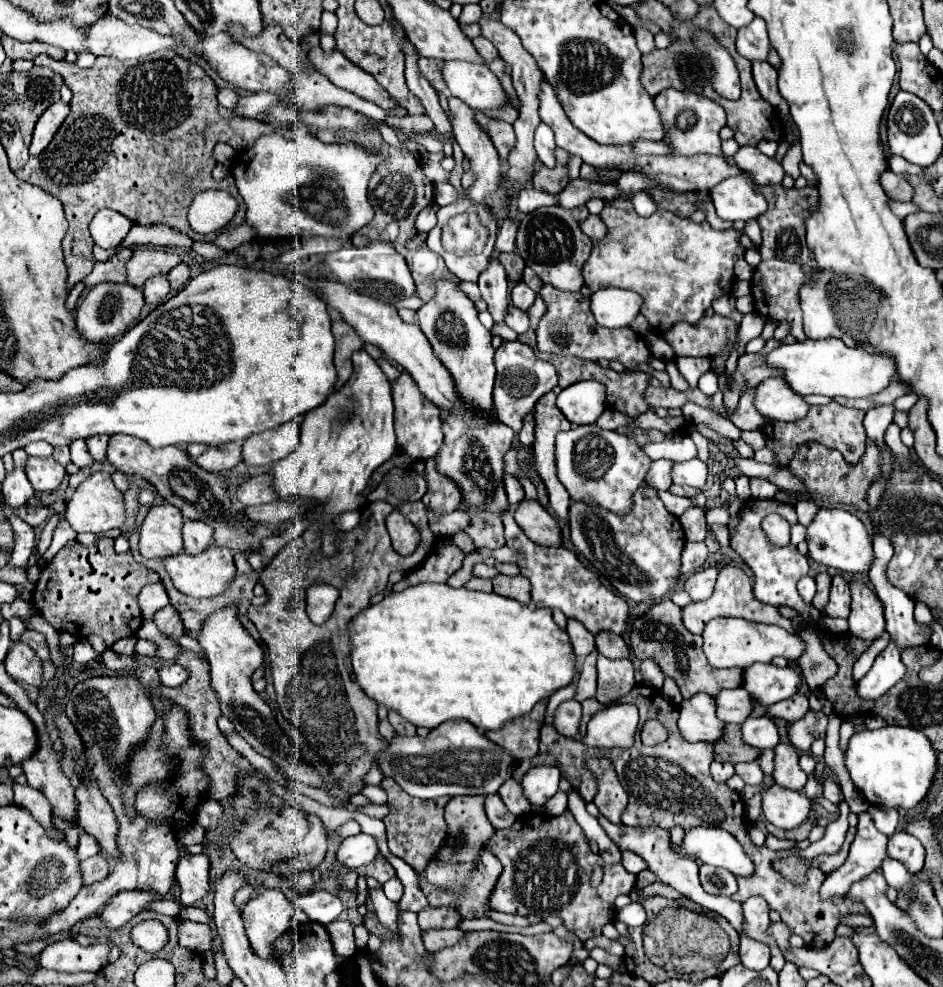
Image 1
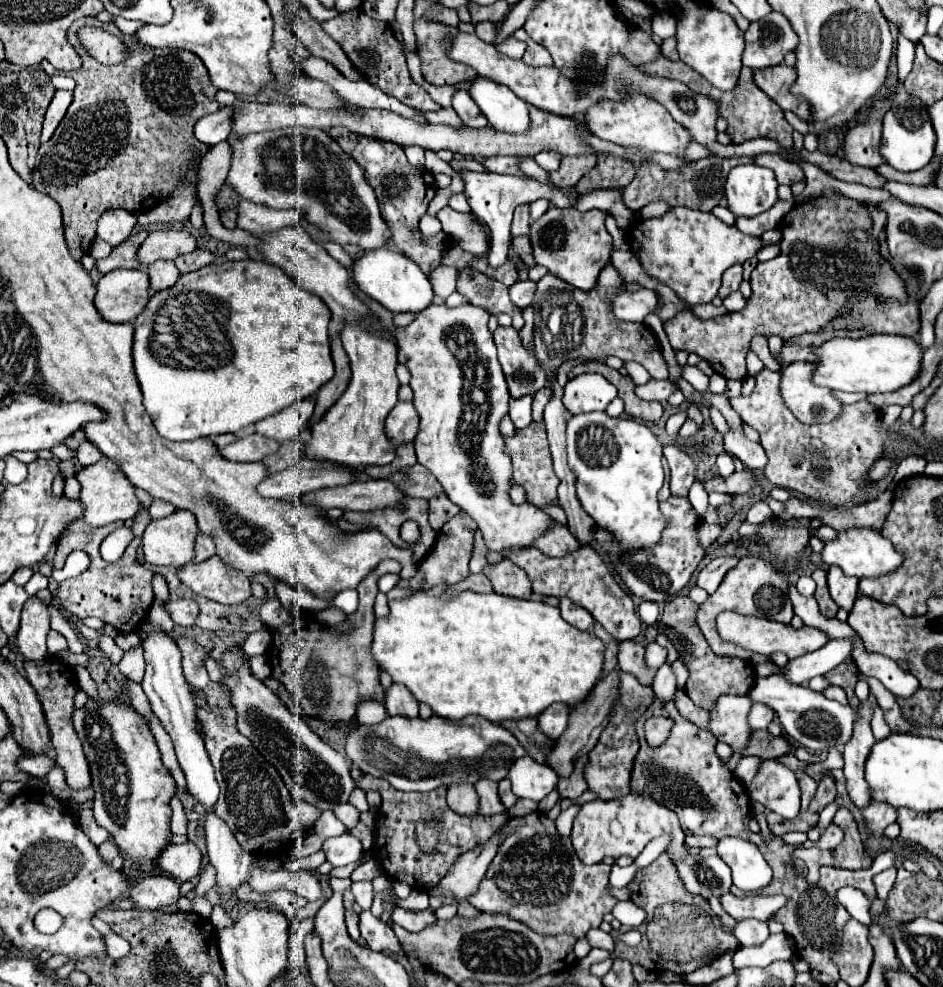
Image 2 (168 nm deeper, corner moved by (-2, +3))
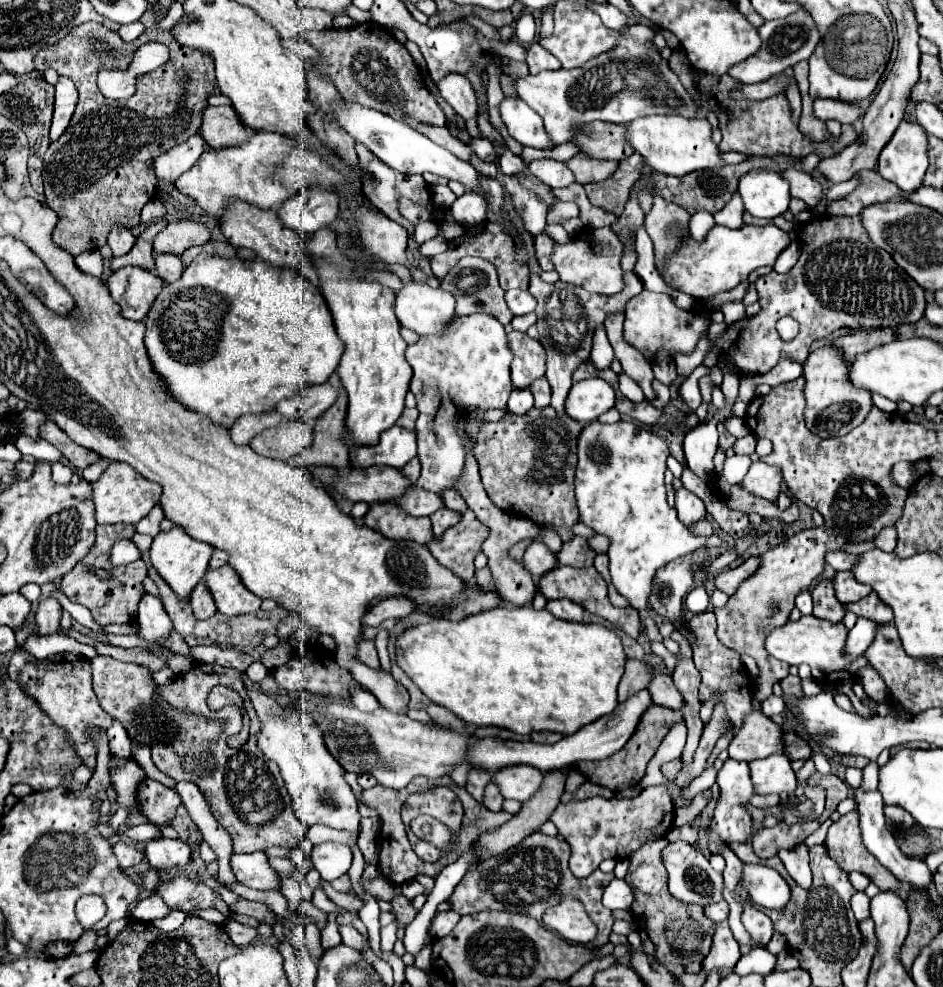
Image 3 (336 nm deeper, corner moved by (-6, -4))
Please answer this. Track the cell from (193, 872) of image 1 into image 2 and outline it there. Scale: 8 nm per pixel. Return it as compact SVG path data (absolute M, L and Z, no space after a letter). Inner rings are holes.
M170 843L166 845L166 849L162 849L162 857L158 857L158 867L176 877L180 883L184 883L200 873L200 861L202 855L194 843Z

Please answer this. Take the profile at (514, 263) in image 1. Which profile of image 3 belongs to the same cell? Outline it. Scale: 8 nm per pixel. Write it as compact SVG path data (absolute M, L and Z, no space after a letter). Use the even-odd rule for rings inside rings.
M538 234L534 238L534 250L536 250L536 258L538 258L538 264L542 270L552 270L554 266L550 264L550 252L552 252L552 246L554 246L554 240L548 238L546 234Z

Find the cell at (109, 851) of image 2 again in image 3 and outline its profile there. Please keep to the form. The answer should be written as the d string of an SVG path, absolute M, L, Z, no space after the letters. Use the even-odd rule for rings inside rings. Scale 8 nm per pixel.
M124 842L114 844L114 846L112 846L112 850L114 850L114 856L116 856L116 860L118 860L120 868L130 868L130 866L138 864L138 862L144 858L144 854L142 854L140 850L136 850L134 846L124 844Z

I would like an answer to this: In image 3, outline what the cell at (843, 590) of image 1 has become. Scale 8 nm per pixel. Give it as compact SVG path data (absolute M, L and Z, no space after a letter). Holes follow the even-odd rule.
M836 572L834 590L836 590L836 598L842 604L858 602L858 600L862 600L864 596L868 596L872 592L872 588L868 584L856 582L854 576L850 576L850 572Z

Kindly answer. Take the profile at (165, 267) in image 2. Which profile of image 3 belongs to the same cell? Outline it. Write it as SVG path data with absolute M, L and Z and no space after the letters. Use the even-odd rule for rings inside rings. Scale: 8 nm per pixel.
M170 254L156 256L156 274L166 284L172 284L174 280L178 280L182 276L182 272L184 272L184 266L182 266L178 256L170 256Z

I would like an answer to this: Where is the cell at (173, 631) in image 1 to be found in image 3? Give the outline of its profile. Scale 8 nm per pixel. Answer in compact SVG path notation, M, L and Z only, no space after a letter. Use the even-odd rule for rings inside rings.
M200 582L192 590L192 594L190 594L190 606L192 606L192 612L194 612L196 620L204 620L204 618L210 618L210 616L216 614L214 598L210 596L208 588L204 586L204 582Z

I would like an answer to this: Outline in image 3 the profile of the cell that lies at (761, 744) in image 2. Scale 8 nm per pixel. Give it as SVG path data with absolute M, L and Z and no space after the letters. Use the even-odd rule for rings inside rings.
M784 732L782 736L782 744L784 744L784 754L790 758L790 760L808 760L812 756L812 748L808 746L806 740L802 740L798 734L794 732Z

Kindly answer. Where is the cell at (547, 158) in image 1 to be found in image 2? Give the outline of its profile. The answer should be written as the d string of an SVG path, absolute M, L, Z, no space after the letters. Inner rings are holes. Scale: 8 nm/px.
M540 151L538 157L534 157L534 161L548 173L556 171L560 167L560 159L562 159L562 155L556 151Z

